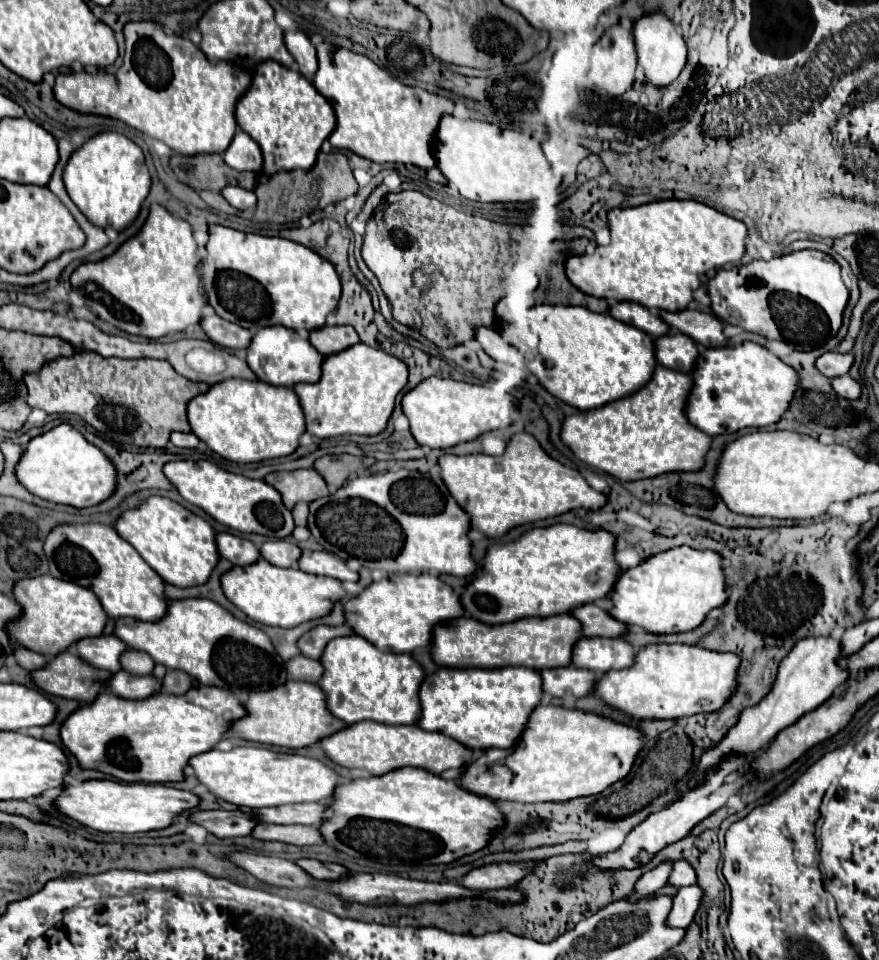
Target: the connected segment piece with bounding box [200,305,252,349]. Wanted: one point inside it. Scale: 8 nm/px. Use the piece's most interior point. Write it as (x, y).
(229, 335)

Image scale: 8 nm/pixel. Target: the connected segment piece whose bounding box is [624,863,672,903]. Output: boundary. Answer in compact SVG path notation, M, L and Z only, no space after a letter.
M662 863L662 865L658 865L656 869L644 873L644 875L636 881L634 891L632 891L628 897L624 897L624 899L626 899L628 903L638 903L638 901L654 895L660 887L666 885L666 881L668 881L668 871L672 871L672 865L670 865L670 863Z

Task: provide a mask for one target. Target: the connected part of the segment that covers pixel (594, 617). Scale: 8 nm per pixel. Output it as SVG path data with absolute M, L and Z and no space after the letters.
M582 605L572 613L582 623L584 637L622 637L628 633L628 625L616 621L606 609L596 605Z

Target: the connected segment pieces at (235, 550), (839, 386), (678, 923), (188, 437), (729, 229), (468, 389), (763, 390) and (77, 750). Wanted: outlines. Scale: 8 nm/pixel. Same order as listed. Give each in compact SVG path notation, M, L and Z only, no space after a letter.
M218 533L216 543L218 543L220 555L228 559L232 565L242 565L242 567L252 565L262 557L260 549L250 539L236 537L232 533Z
M840 375L836 379L832 379L832 387L836 389L838 395L844 395L846 399L858 399L860 397L860 383L856 379L852 379L850 375Z
M688 885L678 889L676 897L672 899L672 909L666 917L666 925L674 929L688 929L694 919L696 907L700 907L700 887Z
M172 433L170 441L176 447L184 447L184 449L196 449L198 443L200 443L200 439L194 433Z
M692 199L612 209L608 219L612 243L596 247L592 255L566 261L566 275L580 291L608 301L634 301L656 311L684 311L694 301L694 291L706 271L740 261L746 253L746 225Z
M430 377L404 395L402 409L410 421L410 431L418 445L428 445L432 449L448 449L458 443L474 441L486 431L504 429L512 425L516 401L512 395L500 393L486 385Z
M742 343L738 347L718 347L718 349L706 349L700 353L694 375L694 389L690 391L688 405L686 405L686 417L692 425L696 425L700 431L708 433L710 437L724 435L724 433L736 433L744 427L766 427L772 423L778 423L782 415L788 411L790 401L800 385L800 377L794 367L780 361L772 351L758 343Z
M200 685L198 689L190 689L186 695L156 693L146 701L130 701L112 693L104 693L98 695L92 705L80 707L68 717L60 729L60 737L78 763L86 769L96 769L128 783L176 783L184 781L184 769L188 767L188 761L194 755L214 749L224 733L230 731L232 723L242 719L244 713L244 705L230 691L218 687Z

